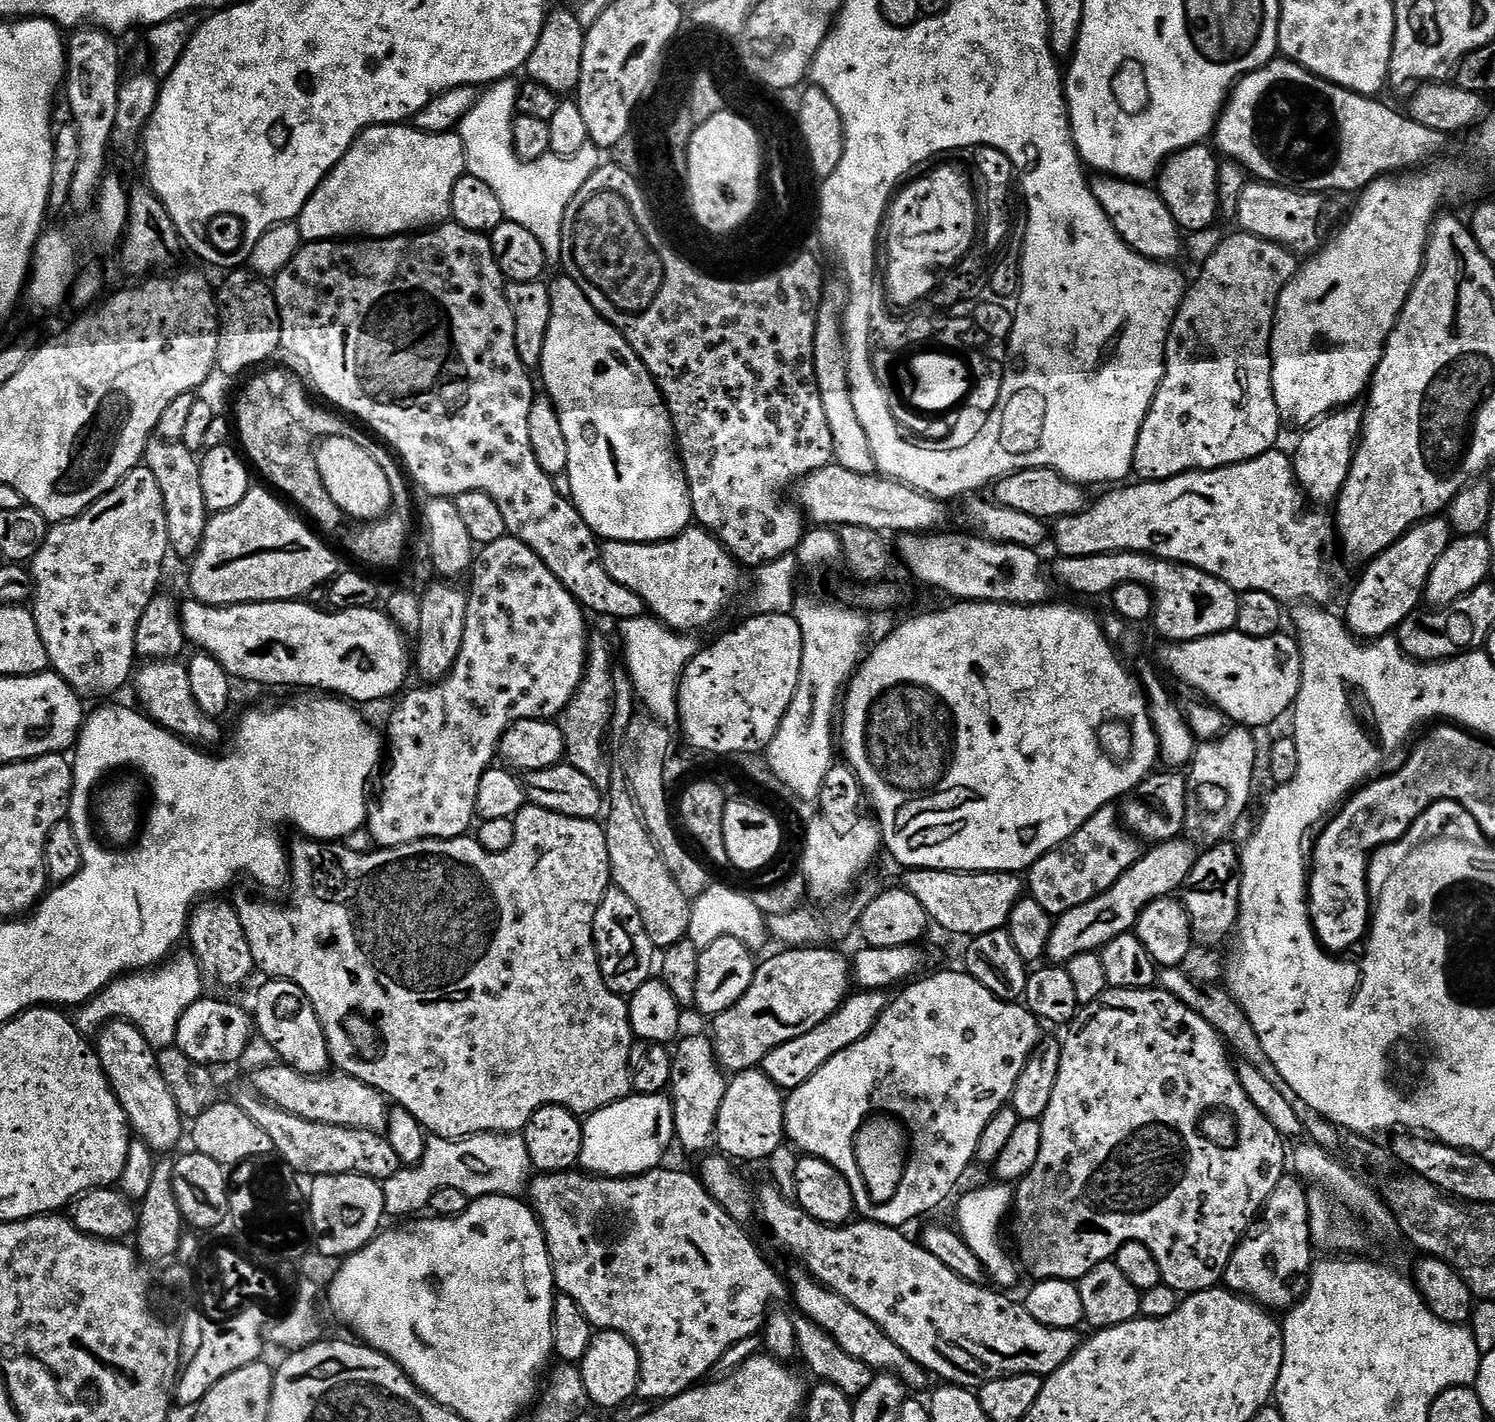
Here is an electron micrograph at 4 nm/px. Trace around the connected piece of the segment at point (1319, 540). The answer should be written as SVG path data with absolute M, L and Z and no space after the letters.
M1273 450L1253 460L1209 472L1184 472L1169 480L1136 482L1133 488L1120 486L1105 491L1108 493L1097 504L1089 503L1086 510L1055 521L1055 551L1061 556L1146 552L1159 560L1172 560L1202 570L1226 582L1238 594L1265 592L1284 606L1301 602L1327 605L1332 596L1332 580L1324 569L1324 547L1328 544L1330 520L1304 509L1306 500L1292 473L1289 453L1280 451Z

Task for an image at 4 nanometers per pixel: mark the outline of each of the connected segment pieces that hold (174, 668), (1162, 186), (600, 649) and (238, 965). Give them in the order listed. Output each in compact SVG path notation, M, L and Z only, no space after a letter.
M153 660L143 665L144 669L134 676L136 696L140 699L139 707L143 709L149 720L155 720L160 727L172 732L181 740L199 746L204 750L212 750L220 740L219 719L207 716L194 700L190 688L187 667L176 660Z
M1196 144L1192 148L1175 152L1164 161L1158 177L1158 191L1162 202L1166 202L1176 227L1185 233L1204 232L1218 220L1219 169L1217 153L1204 144Z
M593 635L588 646L588 664L584 668L582 682L578 686L574 698L570 698L570 702L562 709L558 717L567 763L572 764L574 770L582 770L582 774L586 774L586 778L590 778L590 782L594 782L594 786L598 786L602 790L607 790L612 785L613 765L608 764L607 758L604 757L604 735L607 734L608 723L612 720L612 700L617 699L612 681L613 671L614 665L612 665L612 656L608 653L607 642L602 637Z
M205 898L195 905L188 917L186 933L190 951L200 964L205 981L217 984L220 988L236 988L251 978L256 968L254 956L250 954L250 944L246 942L246 932L238 918L235 907L224 898Z

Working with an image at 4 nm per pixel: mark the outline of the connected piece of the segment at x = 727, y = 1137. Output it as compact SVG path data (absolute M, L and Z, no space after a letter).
M751 1068L745 1072L735 1073L728 1080L728 1089L722 1098L722 1106L718 1106L718 1118L716 1119L716 1142L715 1147L723 1155L733 1161L760 1160L767 1161L774 1150L778 1150L780 1144L785 1143L784 1135L784 1102L785 1093L774 1082L770 1082L768 1075L760 1068Z

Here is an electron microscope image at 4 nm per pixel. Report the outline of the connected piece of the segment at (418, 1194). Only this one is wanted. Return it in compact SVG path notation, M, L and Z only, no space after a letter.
M486 1132L479 1136L465 1136L462 1140L429 1139L420 1163L394 1174L391 1180L383 1181L382 1187L387 1207L404 1216L400 1218L412 1218L423 1213L420 1211L447 1188L452 1192L461 1192L467 1198L519 1197L533 1172L523 1135Z

